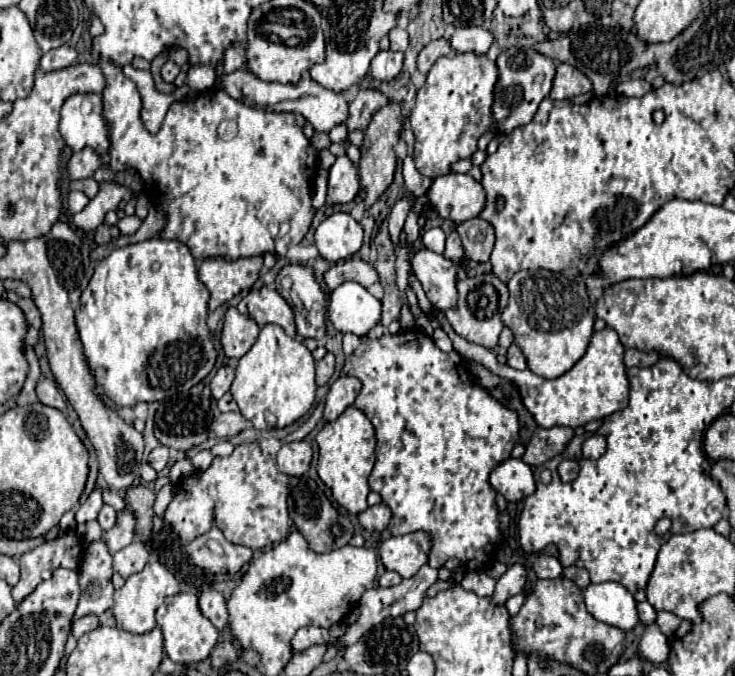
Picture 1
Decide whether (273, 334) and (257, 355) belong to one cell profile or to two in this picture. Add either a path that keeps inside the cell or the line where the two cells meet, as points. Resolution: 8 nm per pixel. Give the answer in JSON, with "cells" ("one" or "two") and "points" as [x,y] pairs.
{"cells":"one","points":[[264,342]]}

